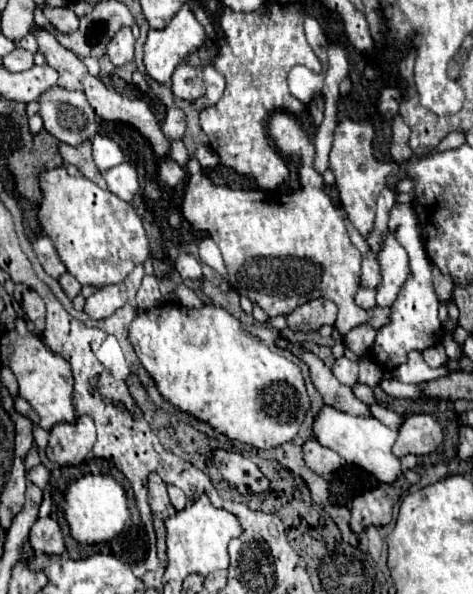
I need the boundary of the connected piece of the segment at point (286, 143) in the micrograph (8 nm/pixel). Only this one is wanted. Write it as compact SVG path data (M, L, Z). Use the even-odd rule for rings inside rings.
M314 99L310 103L310 113L314 125L314 135L310 135L293 115L284 113L284 111L276 111L268 123L268 135L274 139L276 147L284 155L298 159L298 163L300 163L298 177L300 177L302 189L298 189L292 195L286 195L286 193L280 195L278 191L262 191L262 189L242 191L242 189L218 187L204 175L198 161L190 159L190 163L188 163L190 179L188 179L184 195L182 195L182 213L192 228L206 229L210 233L210 237L218 243L224 263L226 263L230 285L240 295L246 295L252 303L260 305L268 313L270 319L276 315L292 313L298 305L302 305L308 299L326 297L338 305L339 316L334 326L340 335L346 335L356 325L366 323L366 311L354 303L354 297L358 291L358 281L360 281L362 255L350 243L342 215L334 207L330 197L324 193L322 175L314 169L314 155L316 155L314 143L316 143L316 131L324 119L324 99Z

